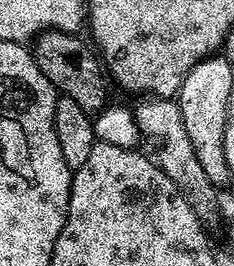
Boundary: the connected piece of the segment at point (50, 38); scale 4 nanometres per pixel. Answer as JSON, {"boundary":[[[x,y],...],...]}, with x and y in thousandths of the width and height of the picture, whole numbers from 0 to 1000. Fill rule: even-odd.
{"boundary":[[[218,113],[179,120],[145,154],[145,207],[162,248],[184,271],[201,271],[209,301],[252,357],[316,368],[316,383],[333,383],[333,398],[350,398],[350,414],[406,429],[462,402],[470,387],[470,365],[462,365],[470,301],[436,252],[423,207],[372,162],[359,169],[338,150],[342,143],[338,132],[303,120]]]}

